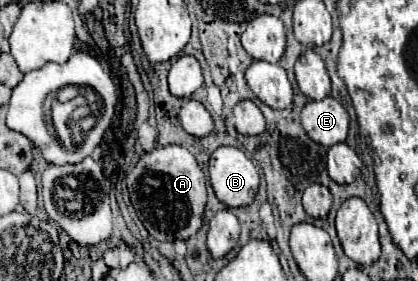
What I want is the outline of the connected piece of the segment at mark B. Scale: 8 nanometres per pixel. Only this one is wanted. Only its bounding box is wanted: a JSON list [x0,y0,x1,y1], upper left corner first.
[210,147,260,207]

